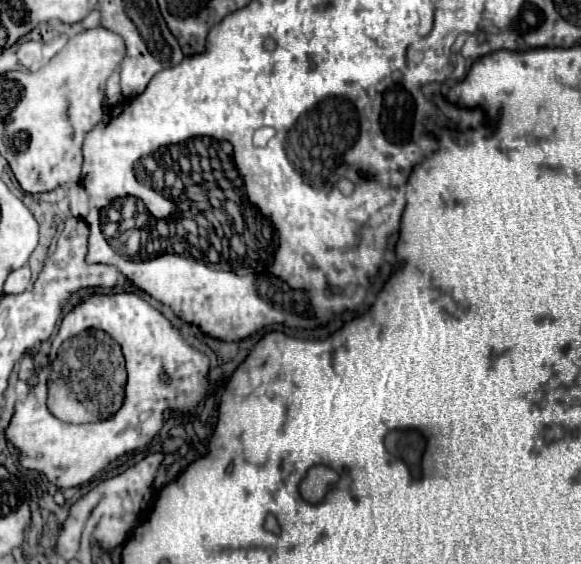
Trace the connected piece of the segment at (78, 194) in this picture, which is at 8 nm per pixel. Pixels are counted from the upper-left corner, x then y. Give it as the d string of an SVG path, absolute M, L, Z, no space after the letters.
M72 185L70 191L70 211L76 217L86 217L88 215L88 195L80 185Z

